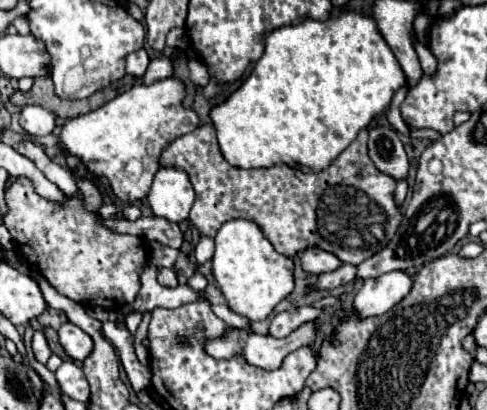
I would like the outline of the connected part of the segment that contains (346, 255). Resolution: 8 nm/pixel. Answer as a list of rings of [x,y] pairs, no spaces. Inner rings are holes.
[[[211,124],[199,126],[193,132],[173,140],[169,148],[161,154],[161,166],[179,166],[183,168],[195,190],[195,204],[191,208],[189,220],[197,226],[201,236],[215,238],[219,228],[233,218],[247,218],[261,224],[267,240],[277,248],[277,252],[285,256],[295,256],[307,248],[321,248],[325,252],[335,254],[345,264],[361,264],[373,254],[381,252],[389,240],[395,236],[403,216],[395,204],[395,188],[397,180],[389,174],[383,174],[375,168],[373,160],[367,154],[367,130],[361,130],[359,136],[339,154],[339,158],[321,172],[301,172],[289,166],[273,166],[273,168],[257,168],[257,170],[241,170],[231,166],[217,144],[215,128]]]

